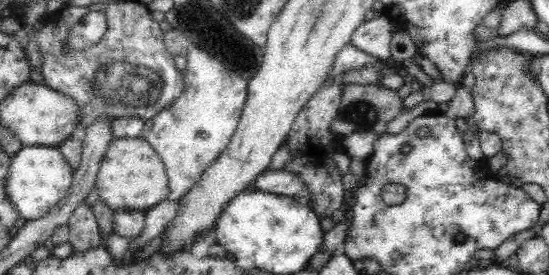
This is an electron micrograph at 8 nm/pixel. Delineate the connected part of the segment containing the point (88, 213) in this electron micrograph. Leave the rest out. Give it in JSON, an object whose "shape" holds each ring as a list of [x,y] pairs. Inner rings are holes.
{"shape":[[[85,201],[72,213],[66,225],[69,227],[69,242],[73,252],[103,245],[94,213]]]}

